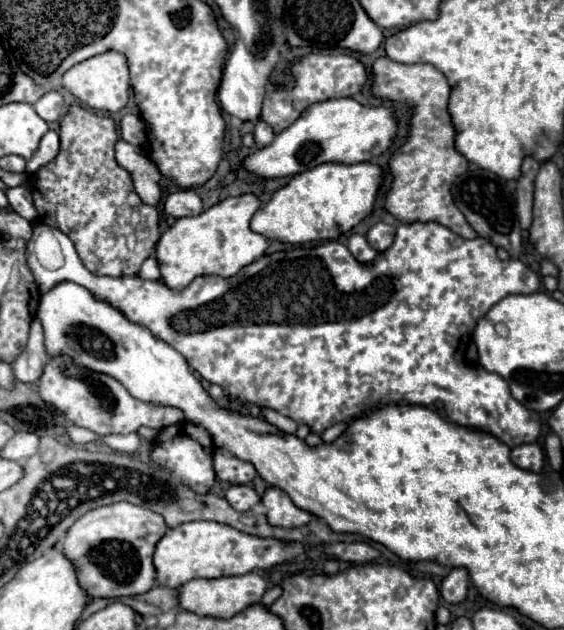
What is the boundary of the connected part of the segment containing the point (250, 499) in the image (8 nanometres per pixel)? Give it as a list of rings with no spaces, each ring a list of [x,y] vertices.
[[[243,484],[243,486],[231,486],[231,488],[225,492],[225,498],[227,498],[227,502],[229,502],[237,512],[247,512],[247,510],[251,510],[251,508],[259,502],[257,492],[255,492],[251,486],[247,486],[247,484]]]

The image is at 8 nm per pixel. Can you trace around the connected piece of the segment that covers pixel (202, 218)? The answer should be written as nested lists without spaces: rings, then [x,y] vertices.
[[[243,194],[237,198],[225,198],[197,216],[179,218],[155,244],[155,260],[161,270],[161,282],[173,290],[183,290],[197,276],[215,274],[221,278],[231,278],[243,266],[261,258],[269,246],[269,240],[249,228],[249,220],[259,206],[259,198],[253,194]]]

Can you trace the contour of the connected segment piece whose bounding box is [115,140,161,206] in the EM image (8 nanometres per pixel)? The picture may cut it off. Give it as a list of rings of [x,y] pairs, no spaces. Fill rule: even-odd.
[[[125,140],[115,144],[115,160],[133,176],[134,191],[144,204],[157,206],[161,198],[161,176],[145,152]]]

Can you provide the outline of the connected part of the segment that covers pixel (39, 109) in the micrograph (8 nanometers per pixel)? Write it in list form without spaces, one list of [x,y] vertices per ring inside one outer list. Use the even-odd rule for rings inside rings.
[[[47,92],[35,106],[35,112],[45,120],[45,122],[57,122],[65,114],[65,104],[63,96],[59,92]]]

